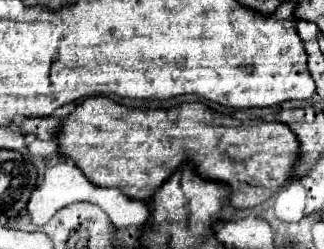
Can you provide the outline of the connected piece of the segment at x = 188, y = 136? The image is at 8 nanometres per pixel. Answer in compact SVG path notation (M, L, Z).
M102 96L86 98L74 108L70 116L64 118L64 126L60 126L60 134L56 134L54 140L58 142L60 156L72 160L80 170L84 170L92 184L100 188L118 188L122 194L136 200L152 198L154 192L180 166L180 162L190 160L200 176L224 182L232 188L230 204L234 208L254 208L290 184L294 180L296 162L300 162L300 142L292 134L290 126L284 126L284 122L238 122L206 108L200 102L182 104L170 110L154 110L126 108Z

